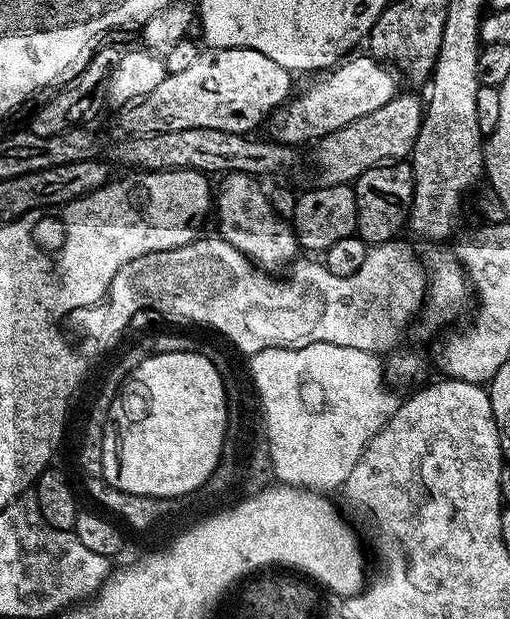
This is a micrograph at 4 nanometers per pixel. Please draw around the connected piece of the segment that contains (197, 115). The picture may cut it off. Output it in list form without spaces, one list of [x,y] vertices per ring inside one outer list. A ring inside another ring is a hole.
[[[212,47],[200,50],[197,61],[189,69],[181,73],[167,75],[153,93],[144,99],[136,99],[118,112],[119,127],[128,136],[156,135],[169,133],[177,129],[221,129],[225,133],[246,135],[254,132],[259,122],[277,107],[287,102],[291,91],[292,72],[287,71],[277,61],[265,57],[265,53],[257,53],[257,49],[248,47]]]

